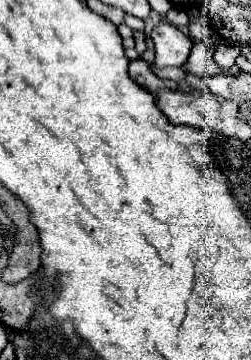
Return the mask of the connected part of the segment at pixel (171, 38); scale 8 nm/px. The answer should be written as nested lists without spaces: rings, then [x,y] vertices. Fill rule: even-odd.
[[[161,22],[153,28],[153,44],[155,44],[155,66],[181,68],[193,48],[189,36],[177,30],[173,24]]]

